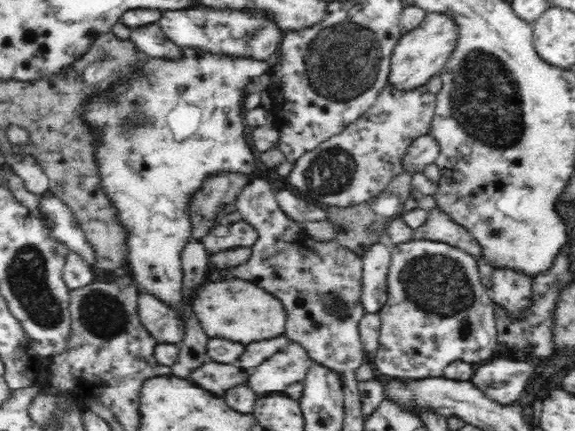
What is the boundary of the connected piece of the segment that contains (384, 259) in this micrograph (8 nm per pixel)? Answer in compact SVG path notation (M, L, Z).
M374 243L365 251L361 278L361 303L366 313L376 313L388 298L390 254L386 245Z

